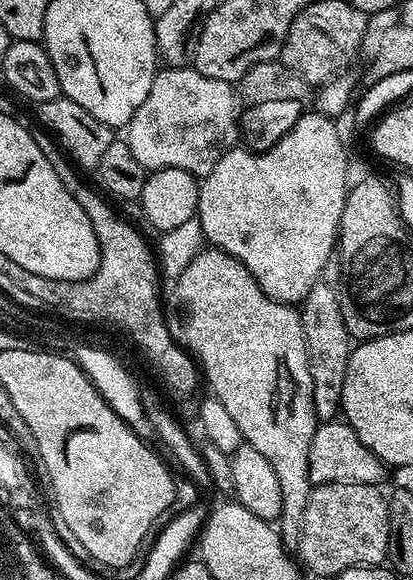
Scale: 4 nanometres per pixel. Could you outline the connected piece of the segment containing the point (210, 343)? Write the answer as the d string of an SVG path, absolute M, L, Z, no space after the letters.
M199 249L192 263L188 263L188 267L184 267L182 274L176 278L176 285L186 305L185 344L196 358L204 381L206 377L210 384L209 392L232 415L243 442L256 447L256 451L268 459L272 471L276 471L276 479L280 479L280 495L284 495L284 507L278 516L276 528L282 534L282 544L287 550L297 550L300 527L304 527L304 507L308 505L312 488L308 451L312 447L312 435L320 424L313 407L313 383L309 373L302 314L293 304L268 296L258 286L248 267L222 249Z

